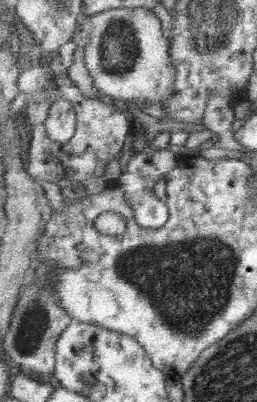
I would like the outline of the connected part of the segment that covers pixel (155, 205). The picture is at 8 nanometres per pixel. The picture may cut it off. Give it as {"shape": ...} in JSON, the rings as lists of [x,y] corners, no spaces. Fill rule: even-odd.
{"shape":[[[128,163],[123,165],[122,171],[115,184],[126,193],[130,206],[134,207],[136,222],[144,228],[163,227],[168,222],[170,209],[154,192],[160,177],[133,177],[129,173]]]}

